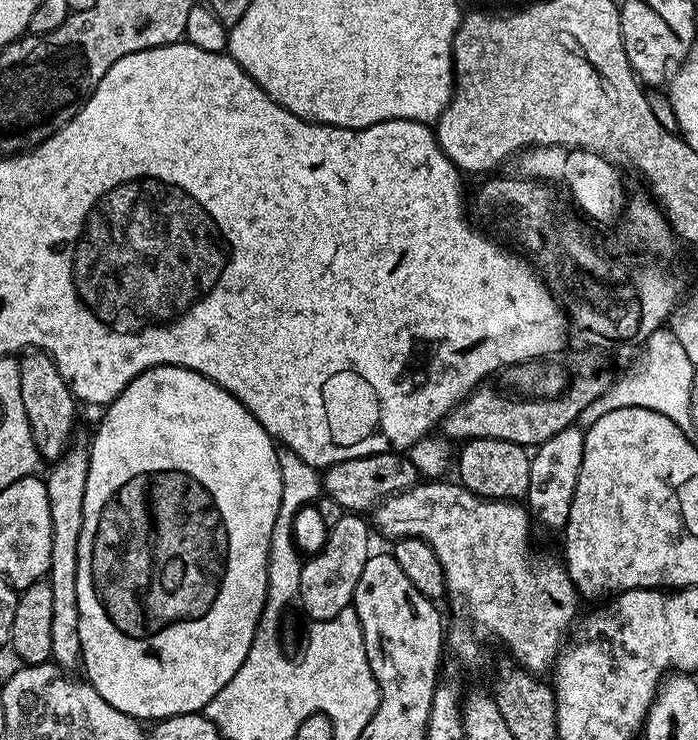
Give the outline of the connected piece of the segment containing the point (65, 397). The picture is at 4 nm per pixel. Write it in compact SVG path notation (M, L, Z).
M25 351L19 357L18 363L20 365L22 406L26 410L26 418L30 422L30 434L34 438L34 446L40 452L41 461L55 462L73 443L72 427L76 424L78 401L58 374L51 356L47 356L45 352Z

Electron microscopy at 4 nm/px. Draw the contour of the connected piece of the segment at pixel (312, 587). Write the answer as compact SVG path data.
M346 514L335 526L327 529L328 537L325 538L320 553L310 557L308 561L307 559L303 561L298 572L300 578L298 604L304 607L309 621L334 618L355 601L358 578L362 578L362 570L370 555L368 528L370 532L369 521L363 515Z

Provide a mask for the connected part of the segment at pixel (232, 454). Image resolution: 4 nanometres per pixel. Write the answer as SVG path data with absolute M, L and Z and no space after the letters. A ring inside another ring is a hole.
M159 364L153 368L148 368L138 378L134 378L118 394L118 398L112 404L103 409L104 417L100 420L100 425L96 428L96 437L90 440L90 451L88 453L88 477L86 478L86 502L82 506L82 534L78 538L78 638L80 639L80 658L82 661L82 672L89 684L114 706L114 710L122 710L127 716L135 716L141 722L155 722L165 720L178 714L190 714L191 712L203 713L204 708L238 674L238 666L246 662L246 654L250 654L250 642L254 642L256 627L260 621L260 615L264 610L266 602L266 590L268 589L268 551L270 550L270 538L278 518L278 506L282 502L282 474L278 466L278 454L276 453L278 444L273 440L272 435L238 402L238 398L226 391L222 386L215 384L210 378L206 378L202 373L195 372L182 366L170 366L169 364Z

